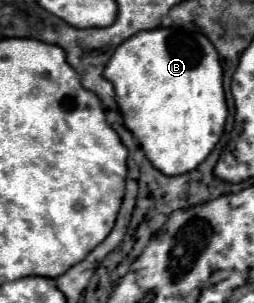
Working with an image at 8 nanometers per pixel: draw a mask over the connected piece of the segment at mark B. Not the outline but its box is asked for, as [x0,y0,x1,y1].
[103,27,227,175]

